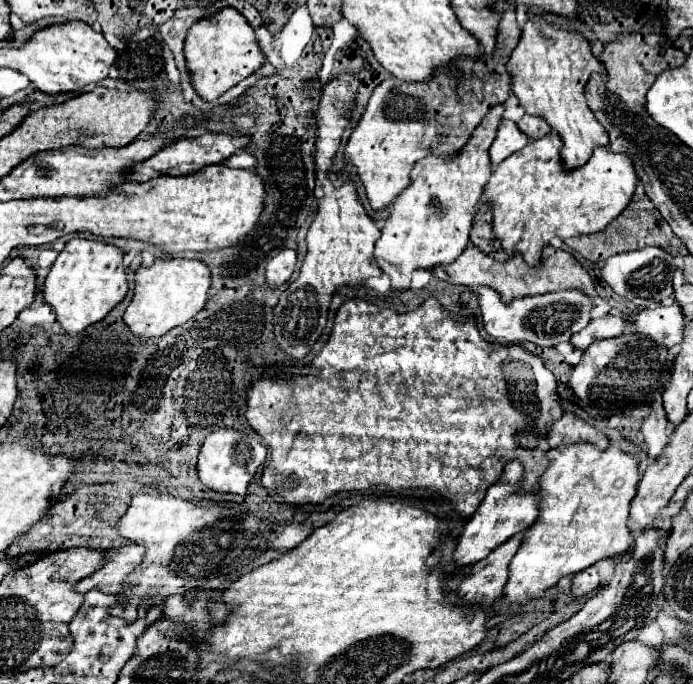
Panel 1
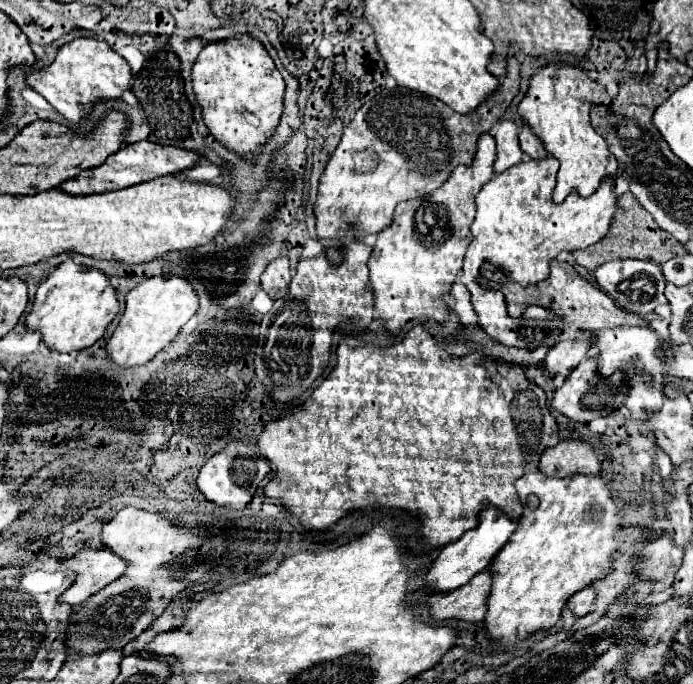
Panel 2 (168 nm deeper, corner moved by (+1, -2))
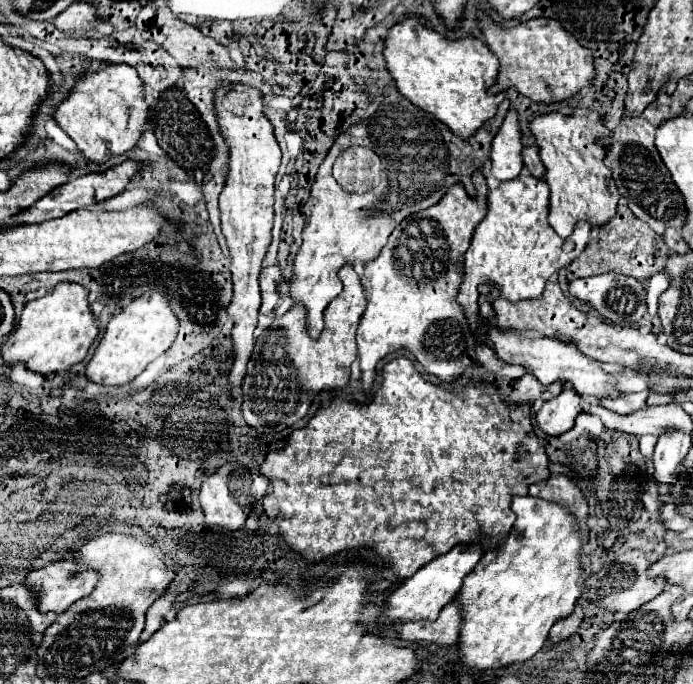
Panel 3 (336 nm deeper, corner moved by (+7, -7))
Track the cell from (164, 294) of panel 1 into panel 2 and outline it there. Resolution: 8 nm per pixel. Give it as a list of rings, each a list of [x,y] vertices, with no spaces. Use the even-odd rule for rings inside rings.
[[[154,276],[144,280],[140,286],[126,294],[124,314],[106,344],[110,360],[118,368],[134,368],[146,364],[174,340],[178,330],[196,314],[196,310],[198,300],[196,294],[192,294],[188,280],[180,280],[180,276]]]

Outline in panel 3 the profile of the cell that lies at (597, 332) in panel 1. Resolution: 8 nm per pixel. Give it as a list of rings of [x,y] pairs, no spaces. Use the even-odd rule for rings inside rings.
[[[526,373],[524,377],[520,377],[514,383],[514,393],[510,395],[510,399],[506,399],[506,403],[522,405],[522,403],[532,403],[536,399],[548,401],[548,399],[556,397],[562,391],[562,387],[564,387],[562,381],[554,381],[554,385],[544,387],[536,377],[530,377],[530,373]]]

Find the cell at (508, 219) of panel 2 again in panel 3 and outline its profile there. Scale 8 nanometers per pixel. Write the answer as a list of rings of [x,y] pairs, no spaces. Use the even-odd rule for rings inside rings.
[[[520,175],[518,179],[510,179],[506,183],[500,183],[498,189],[488,193],[488,211],[486,217],[478,223],[478,229],[474,231],[474,237],[470,241],[470,247],[466,251],[466,261],[464,261],[464,279],[460,285],[458,295],[478,295],[478,285],[490,283],[496,285],[502,295],[508,301],[520,301],[520,299],[536,299],[542,295],[546,281],[572,263],[588,245],[592,225],[588,221],[580,221],[578,227],[574,227],[572,235],[566,239],[560,239],[560,235],[550,227],[548,223],[548,185],[544,179],[532,177],[532,175]]]

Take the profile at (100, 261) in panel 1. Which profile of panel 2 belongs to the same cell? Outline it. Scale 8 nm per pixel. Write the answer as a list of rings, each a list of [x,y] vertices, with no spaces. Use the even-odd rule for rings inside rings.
[[[68,258],[38,286],[32,310],[26,316],[26,330],[40,332],[50,350],[84,350],[104,336],[106,326],[114,320],[118,310],[120,304],[116,300],[116,290],[110,288],[110,278],[100,270],[88,270]]]

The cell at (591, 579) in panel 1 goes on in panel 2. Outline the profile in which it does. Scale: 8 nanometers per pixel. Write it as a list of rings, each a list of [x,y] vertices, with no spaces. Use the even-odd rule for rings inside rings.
[[[588,586],[588,588],[584,588],[584,590],[576,592],[576,594],[568,600],[568,604],[566,604],[566,606],[568,606],[568,610],[570,610],[574,616],[586,616],[586,614],[590,614],[590,612],[592,612],[594,596],[596,596],[594,588],[592,588],[592,586]]]

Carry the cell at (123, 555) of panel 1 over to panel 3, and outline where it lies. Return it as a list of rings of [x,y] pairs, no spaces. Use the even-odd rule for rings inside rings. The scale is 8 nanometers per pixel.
[[[62,559],[26,575],[24,585],[38,593],[40,611],[64,613],[74,601],[90,595],[98,583],[98,573],[76,561]]]

